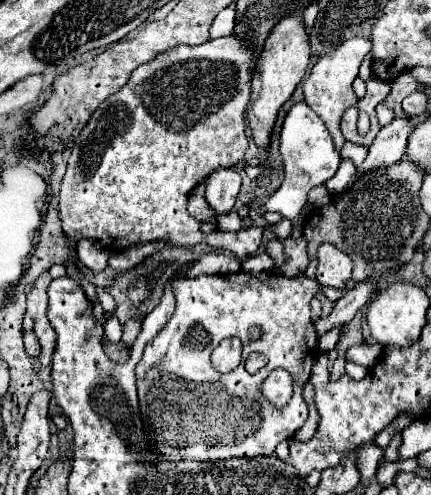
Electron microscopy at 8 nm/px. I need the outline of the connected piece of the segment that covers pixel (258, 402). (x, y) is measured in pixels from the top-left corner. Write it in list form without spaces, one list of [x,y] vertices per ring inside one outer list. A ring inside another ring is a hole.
[[[236,272],[236,274],[196,276],[192,280],[180,278],[180,280],[174,280],[172,288],[176,294],[176,312],[168,320],[168,324],[162,328],[162,332],[146,344],[144,356],[136,366],[140,412],[156,450],[164,454],[166,458],[220,460],[220,458],[232,458],[232,456],[252,458],[252,456],[272,454],[280,442],[292,436],[300,442],[308,442],[316,434],[320,424],[320,416],[314,404],[314,390],[312,390],[312,384],[306,382],[310,376],[310,368],[314,364],[312,356],[318,356],[318,334],[310,320],[310,300],[320,290],[320,284],[306,276],[284,278],[272,272],[258,272],[258,274]],[[252,322],[258,322],[258,328],[262,330],[258,340],[250,338],[250,326],[246,324],[252,324]],[[230,336],[242,336],[242,344],[244,344],[242,362],[232,372],[222,374],[212,368],[210,354],[216,348],[216,344],[220,344],[224,338],[230,338]],[[274,368],[284,368],[294,378],[294,394],[288,406],[284,406],[284,410],[272,410],[268,402],[264,402],[262,398],[256,398],[256,390],[260,388],[260,382]]]

